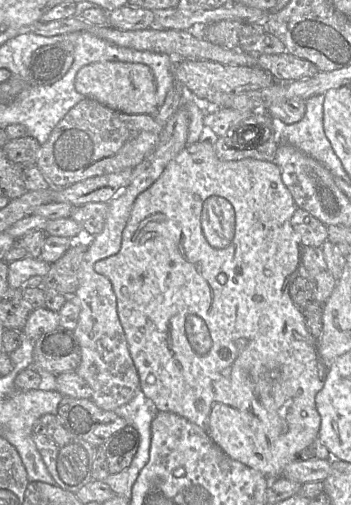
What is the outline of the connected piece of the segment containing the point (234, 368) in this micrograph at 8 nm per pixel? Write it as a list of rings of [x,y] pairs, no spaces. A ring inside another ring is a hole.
[[[205,136],[186,145],[168,163],[161,176],[137,196],[122,233],[119,252],[94,265],[95,271],[106,276],[112,284],[118,317],[143,393],[154,402],[158,411],[175,413],[196,424],[231,459],[262,473],[270,480],[281,476],[284,468],[298,459],[299,453],[318,437],[321,417],[315,397],[323,388],[328,371],[328,364],[318,350],[318,340],[309,332],[302,309],[290,297],[292,281],[303,274],[303,245],[291,225],[291,217],[297,208],[274,162],[251,158],[221,161],[216,156],[212,138]]]

